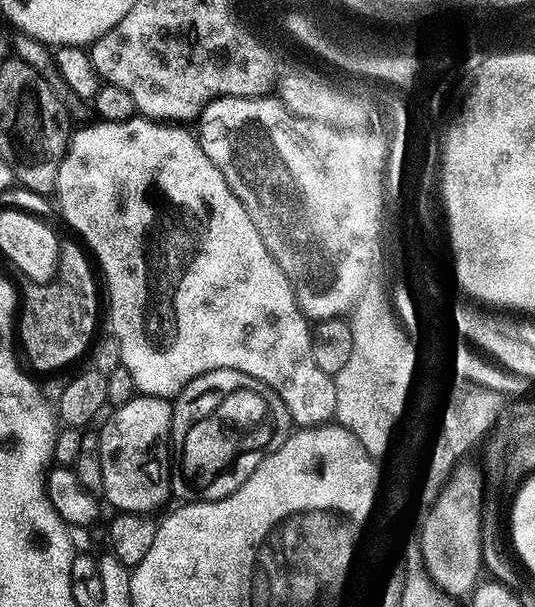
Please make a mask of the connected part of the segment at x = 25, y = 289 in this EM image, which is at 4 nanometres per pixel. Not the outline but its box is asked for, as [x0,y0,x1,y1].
[18,242,98,372]

